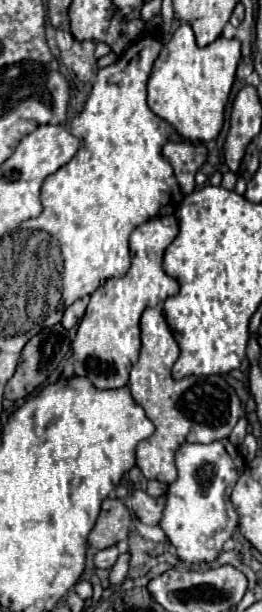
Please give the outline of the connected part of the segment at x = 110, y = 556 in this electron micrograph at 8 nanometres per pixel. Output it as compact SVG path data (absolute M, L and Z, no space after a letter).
M110 546L110 548L104 548L104 550L98 550L98 552L96 552L94 564L96 564L98 568L112 568L112 566L116 564L118 556L120 556L118 546Z

